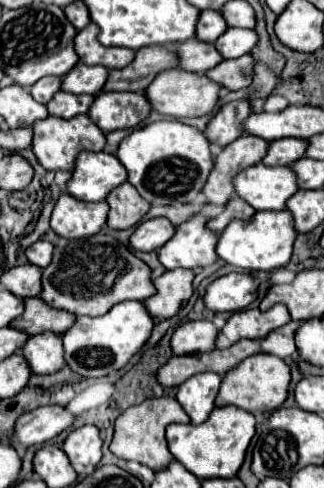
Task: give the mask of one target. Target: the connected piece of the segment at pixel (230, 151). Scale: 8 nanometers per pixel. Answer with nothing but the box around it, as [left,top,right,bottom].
[203,134,269,204]

